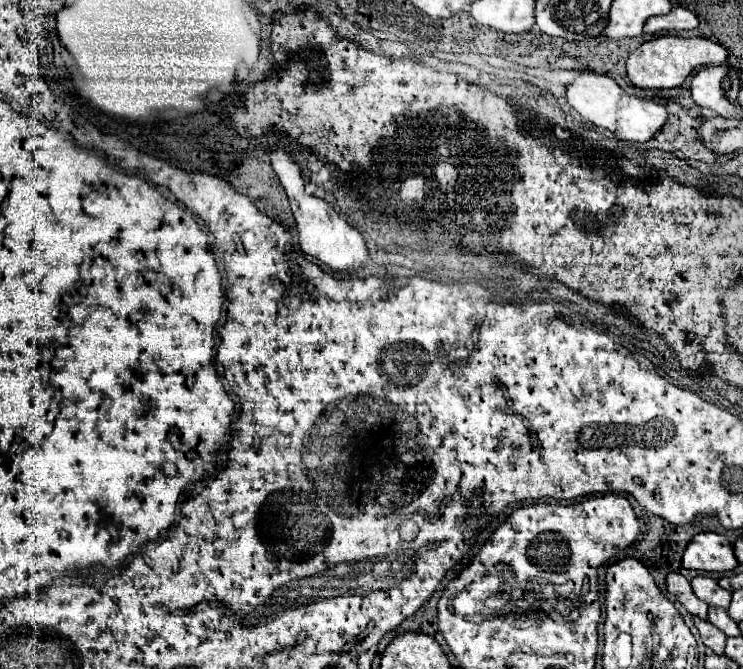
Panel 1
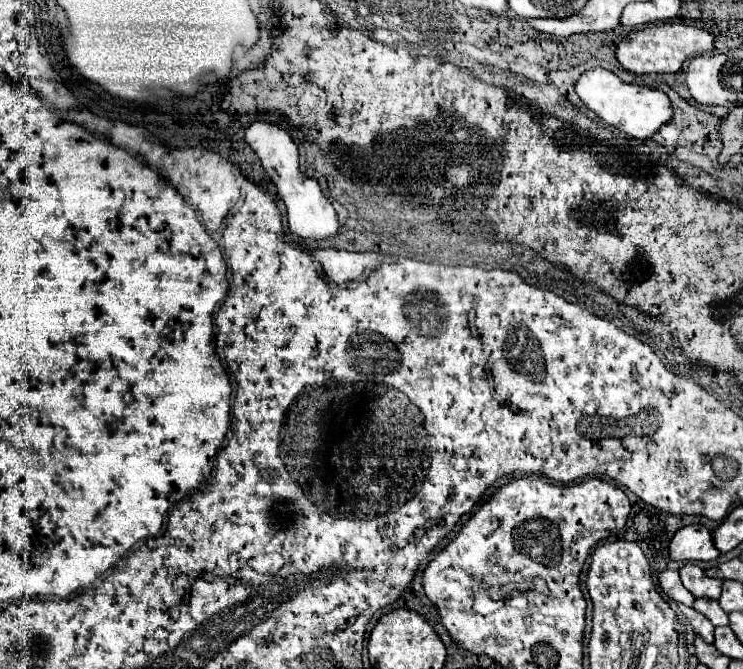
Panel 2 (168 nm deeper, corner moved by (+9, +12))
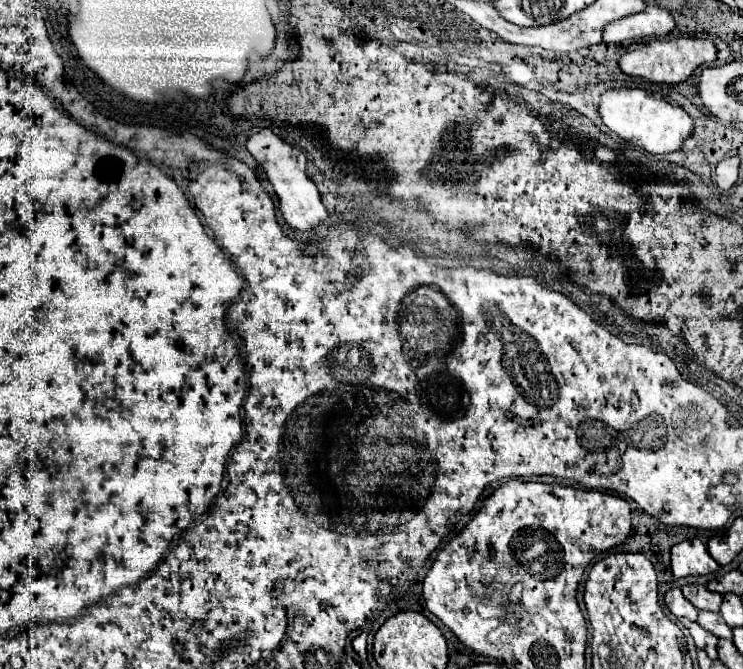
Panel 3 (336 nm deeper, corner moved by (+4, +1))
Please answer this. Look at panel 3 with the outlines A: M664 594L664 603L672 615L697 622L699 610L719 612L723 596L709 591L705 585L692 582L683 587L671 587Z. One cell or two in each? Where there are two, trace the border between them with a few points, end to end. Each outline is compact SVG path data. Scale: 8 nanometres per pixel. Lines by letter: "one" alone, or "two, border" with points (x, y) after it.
A: two, border (681, 588), (682, 594), (698, 610)

